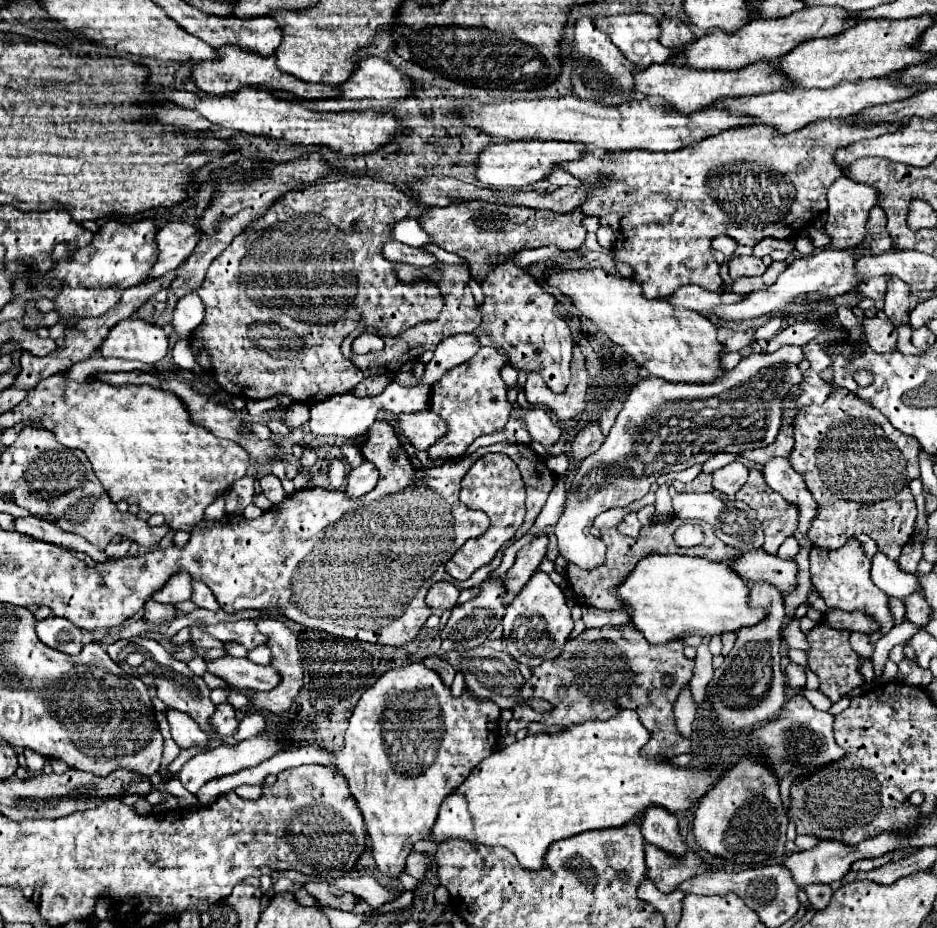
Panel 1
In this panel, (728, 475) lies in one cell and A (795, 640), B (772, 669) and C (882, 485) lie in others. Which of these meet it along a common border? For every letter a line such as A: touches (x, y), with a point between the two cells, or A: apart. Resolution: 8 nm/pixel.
A: apart
B: apart
C: apart

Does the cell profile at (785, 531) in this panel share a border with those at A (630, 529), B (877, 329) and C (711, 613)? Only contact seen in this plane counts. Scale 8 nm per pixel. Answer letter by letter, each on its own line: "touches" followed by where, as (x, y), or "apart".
A: apart
B: apart
C: apart

